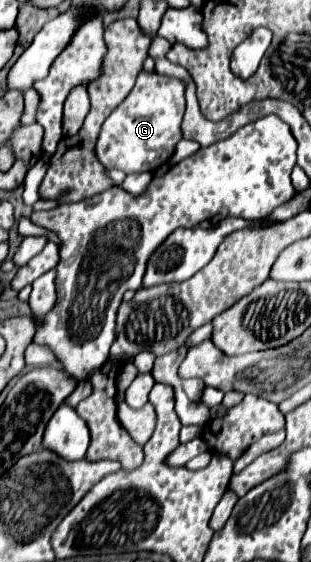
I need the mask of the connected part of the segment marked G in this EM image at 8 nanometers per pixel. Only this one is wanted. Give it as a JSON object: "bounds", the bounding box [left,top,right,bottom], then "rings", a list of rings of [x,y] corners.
{"bounds":[96,70,184,172],"rings":[[[142,70],[136,86],[106,118],[96,142],[96,156],[108,170],[154,172],[168,164],[176,144],[182,140],[184,82]]]}

